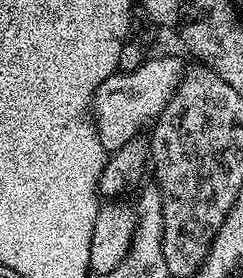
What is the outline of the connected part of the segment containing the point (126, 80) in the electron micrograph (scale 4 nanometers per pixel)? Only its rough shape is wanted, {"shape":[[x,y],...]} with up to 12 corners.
{"shape":[[177,62],[99,83],[91,116],[106,150],[142,136],[167,107]]}

